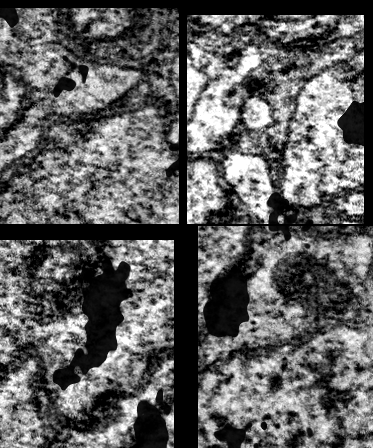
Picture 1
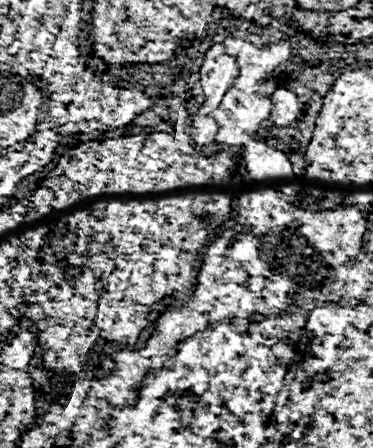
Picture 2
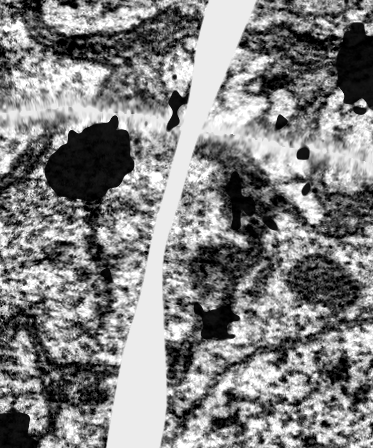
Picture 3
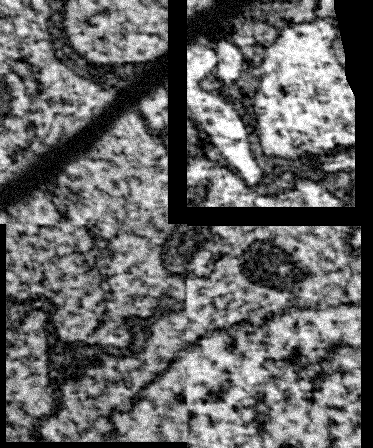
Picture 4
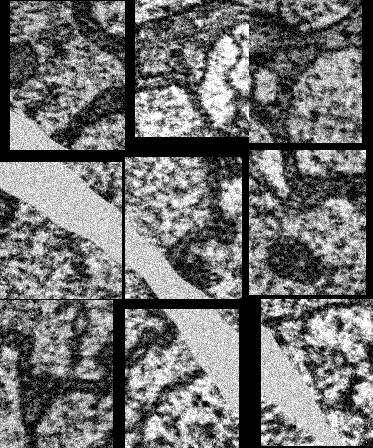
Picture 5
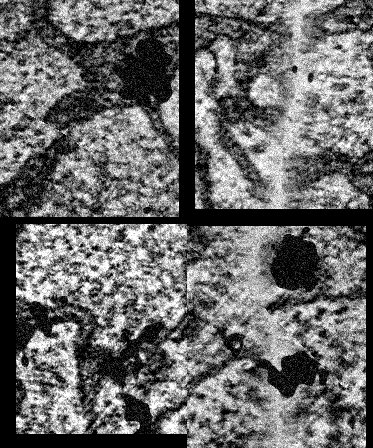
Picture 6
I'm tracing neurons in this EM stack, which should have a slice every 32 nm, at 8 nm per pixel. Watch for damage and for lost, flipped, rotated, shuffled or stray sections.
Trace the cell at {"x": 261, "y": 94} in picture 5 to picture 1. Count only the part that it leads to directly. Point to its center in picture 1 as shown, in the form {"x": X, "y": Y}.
{"x": 257, "y": 115}

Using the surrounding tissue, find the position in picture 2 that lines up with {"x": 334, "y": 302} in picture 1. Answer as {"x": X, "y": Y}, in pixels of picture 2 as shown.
{"x": 319, "y": 284}

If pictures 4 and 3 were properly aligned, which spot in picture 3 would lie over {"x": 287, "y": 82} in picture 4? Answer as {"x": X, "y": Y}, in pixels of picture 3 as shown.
{"x": 343, "y": 126}

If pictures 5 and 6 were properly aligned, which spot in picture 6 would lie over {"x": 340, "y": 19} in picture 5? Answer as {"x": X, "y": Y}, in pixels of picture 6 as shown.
{"x": 344, "y": 1}

